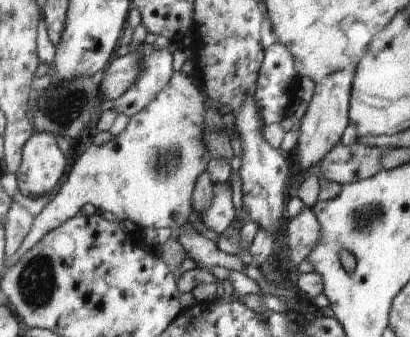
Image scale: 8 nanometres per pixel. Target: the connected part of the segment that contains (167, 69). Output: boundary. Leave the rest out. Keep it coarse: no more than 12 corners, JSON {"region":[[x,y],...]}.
{"region":[[143,44],[142,76],[115,110],[132,118],[172,82],[174,56]]}

